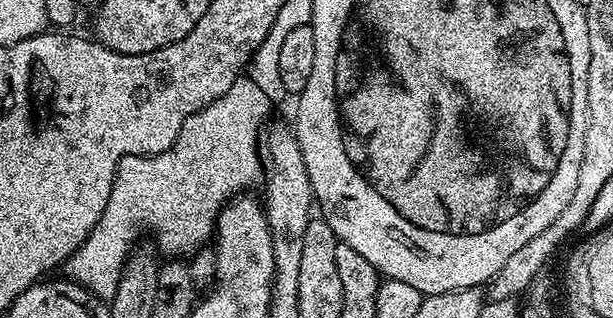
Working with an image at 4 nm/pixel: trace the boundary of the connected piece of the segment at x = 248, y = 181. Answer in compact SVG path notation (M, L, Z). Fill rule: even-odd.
M241 77L218 101L186 117L186 125L182 125L170 149L157 155L122 157L110 189L110 201L106 201L106 209L102 209L102 217L98 217L98 225L94 225L88 239L68 259L67 278L85 287L95 298L110 301L121 276L118 264L123 265L132 254L136 238L149 230L160 239L168 226L176 227L176 232L164 239L165 256L191 256L198 242L187 235L188 227L196 227L200 235L215 232L216 216L225 203L261 182L259 145L266 127L264 118L271 111L274 105L266 93L252 79ZM135 195L136 203L132 200Z

